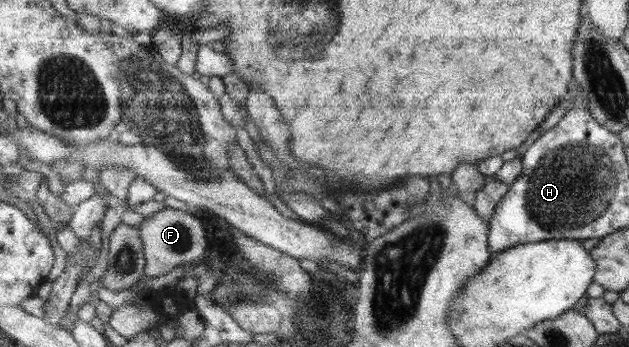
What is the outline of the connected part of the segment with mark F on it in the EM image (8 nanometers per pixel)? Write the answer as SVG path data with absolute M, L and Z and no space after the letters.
M165 208L148 217L140 225L139 229L142 235L144 252L146 255L146 270L141 283L143 283L145 278L154 278L161 277L161 275L167 275L169 271L173 271L173 269L175 269L178 265L185 267L187 265L194 264L195 262L204 262L205 251L207 251L207 247L209 247L207 237L205 237L205 227L203 227L203 221L201 221L201 219L197 219L195 215L191 215L191 212Z

